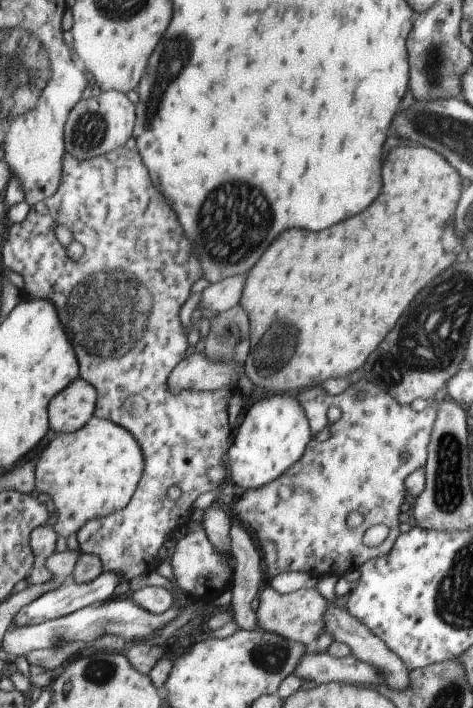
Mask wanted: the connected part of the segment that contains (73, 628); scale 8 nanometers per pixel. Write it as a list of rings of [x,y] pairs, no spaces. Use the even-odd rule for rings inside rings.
[[[129,596],[114,597],[103,604],[87,606],[73,613],[58,617],[37,625],[10,625],[1,642],[7,654],[27,656],[32,651],[44,648],[55,648],[68,642],[90,642],[106,634],[116,634],[127,640],[142,638],[154,630],[162,630],[168,622],[176,618],[180,606],[172,606],[166,612],[155,615],[138,606]]]

